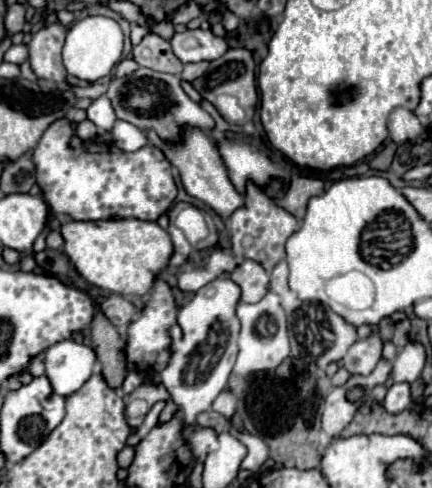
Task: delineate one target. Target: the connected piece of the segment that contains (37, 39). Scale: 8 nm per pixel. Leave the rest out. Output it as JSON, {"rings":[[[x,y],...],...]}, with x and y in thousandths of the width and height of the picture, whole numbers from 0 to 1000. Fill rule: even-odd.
{"rings":[[[123,45],[100,53],[76,70],[67,86],[67,127],[86,160],[146,168],[155,143],[141,127],[141,102],[155,74],[155,57],[141,45]]]}

